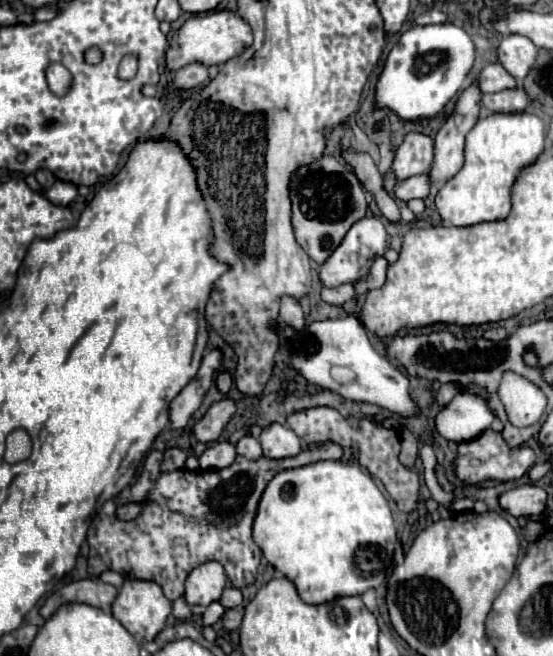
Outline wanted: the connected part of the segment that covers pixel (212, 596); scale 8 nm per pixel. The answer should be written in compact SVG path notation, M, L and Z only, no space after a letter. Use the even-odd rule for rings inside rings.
M205 562L197 566L185 582L185 600L201 606L209 606L211 602L221 598L221 592L227 584L225 570L219 562Z

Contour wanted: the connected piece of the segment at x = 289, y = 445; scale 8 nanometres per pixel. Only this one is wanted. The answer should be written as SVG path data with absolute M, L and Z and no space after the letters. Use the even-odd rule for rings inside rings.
M271 424L269 428L265 428L259 436L259 442L267 458L279 460L279 458L297 456L301 452L301 440L289 426L283 424Z

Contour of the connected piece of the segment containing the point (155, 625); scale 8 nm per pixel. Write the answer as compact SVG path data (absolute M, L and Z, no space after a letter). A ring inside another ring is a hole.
M125 580L113 602L113 616L139 640L155 640L169 614L171 600L165 598L159 584L147 580Z

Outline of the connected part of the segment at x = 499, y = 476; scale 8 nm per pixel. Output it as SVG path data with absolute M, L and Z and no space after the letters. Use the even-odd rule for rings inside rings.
M485 430L481 436L477 436L475 440L463 442L459 444L459 456L457 456L457 476L467 482L467 484L479 484L485 480L499 480L499 482L507 482L507 480L517 480L523 474L529 472L529 468L535 464L535 452L527 446L515 448L511 450L505 440L501 438L499 432L493 430Z

